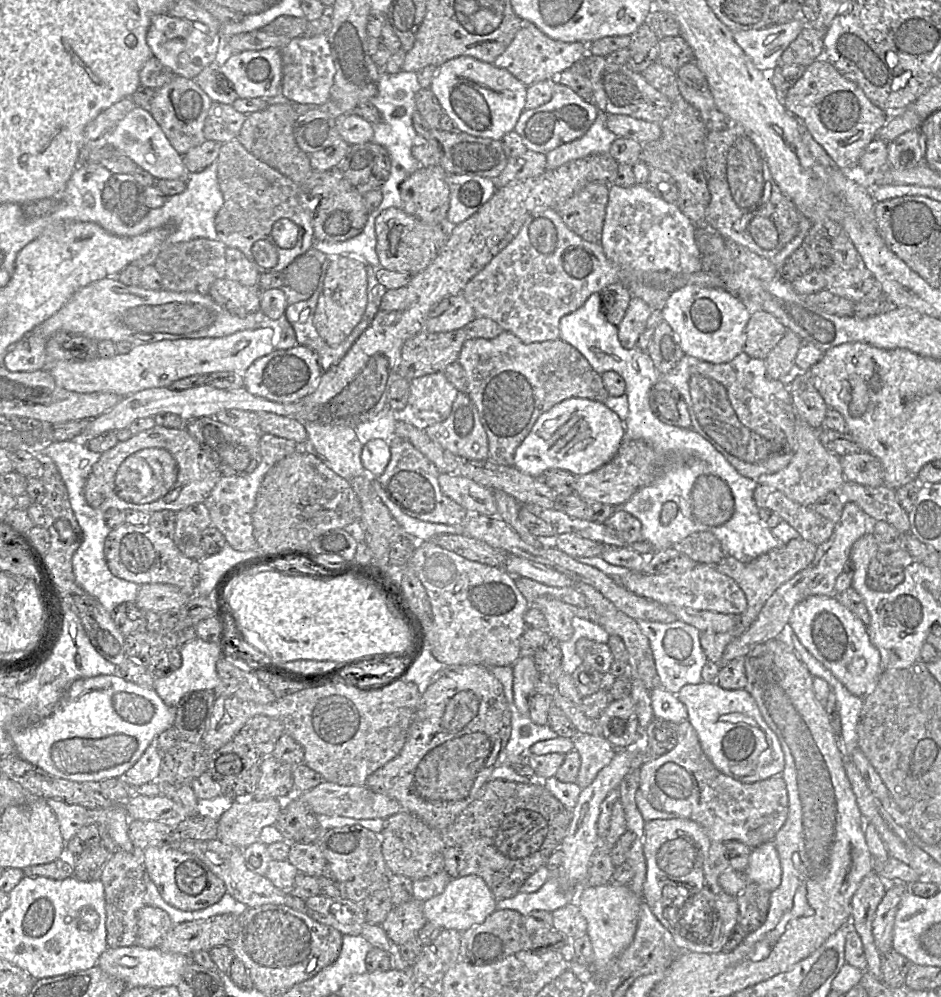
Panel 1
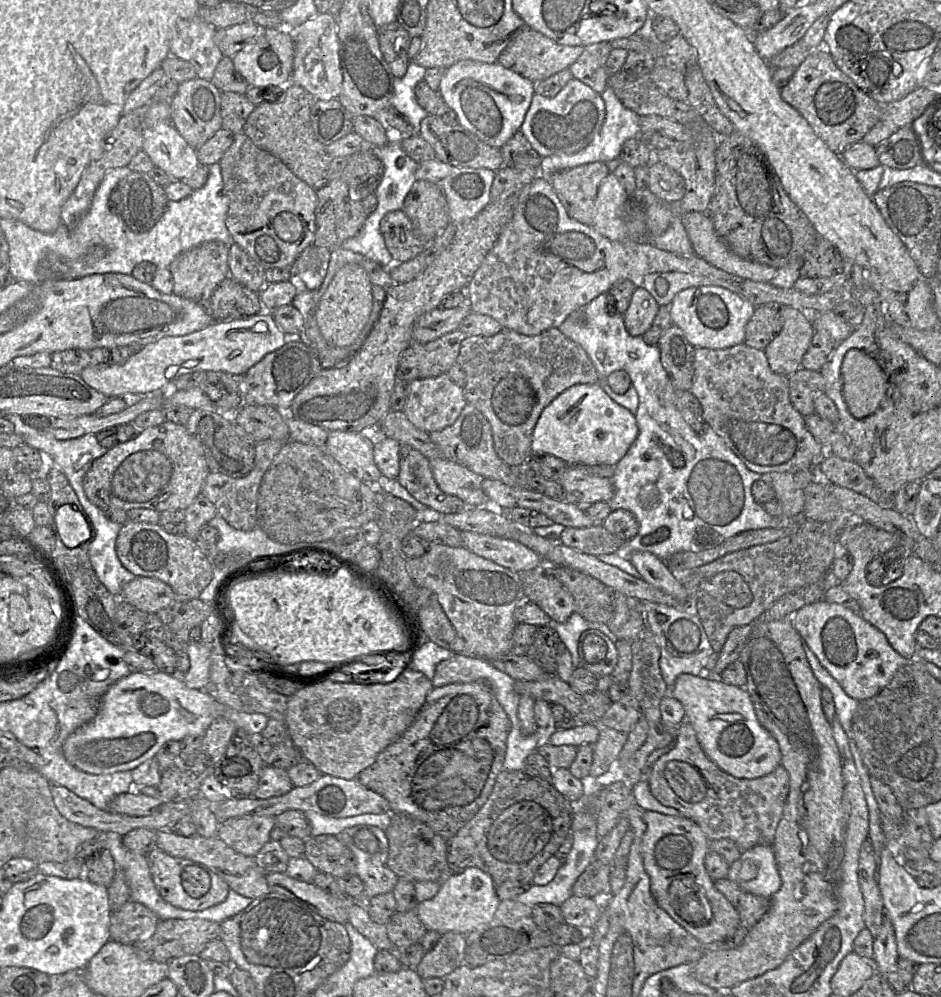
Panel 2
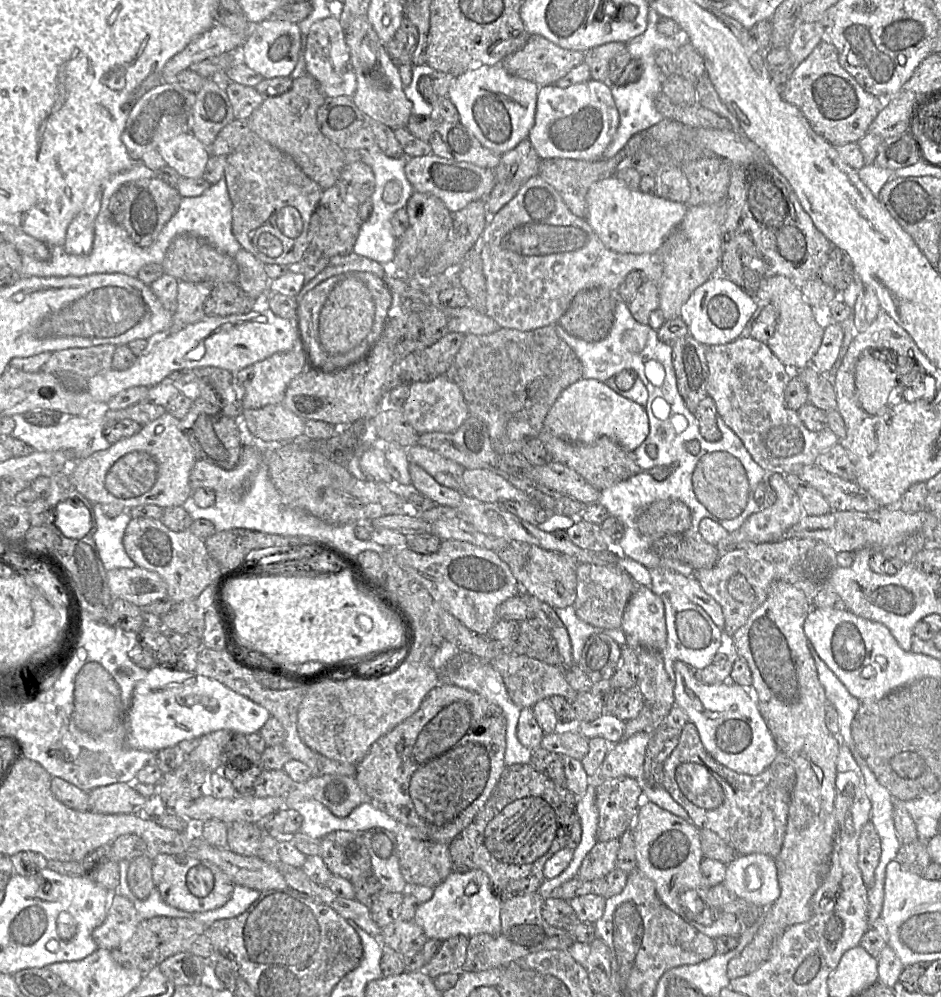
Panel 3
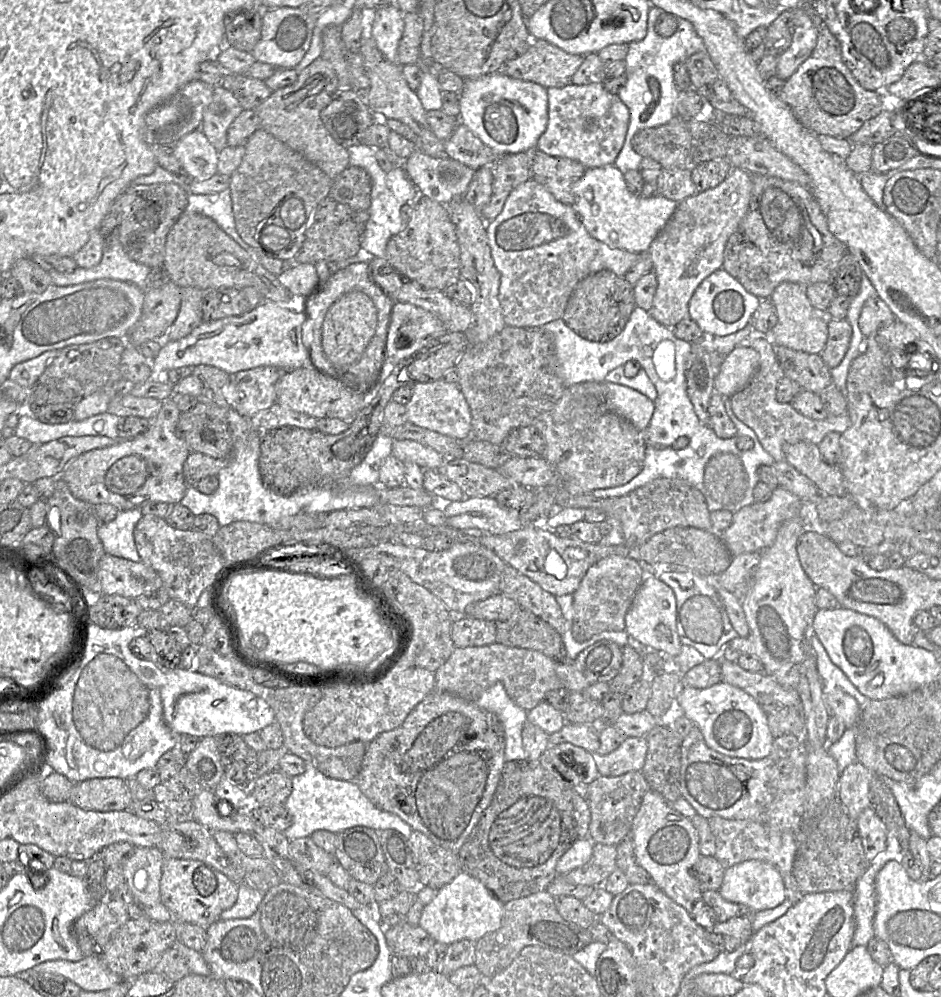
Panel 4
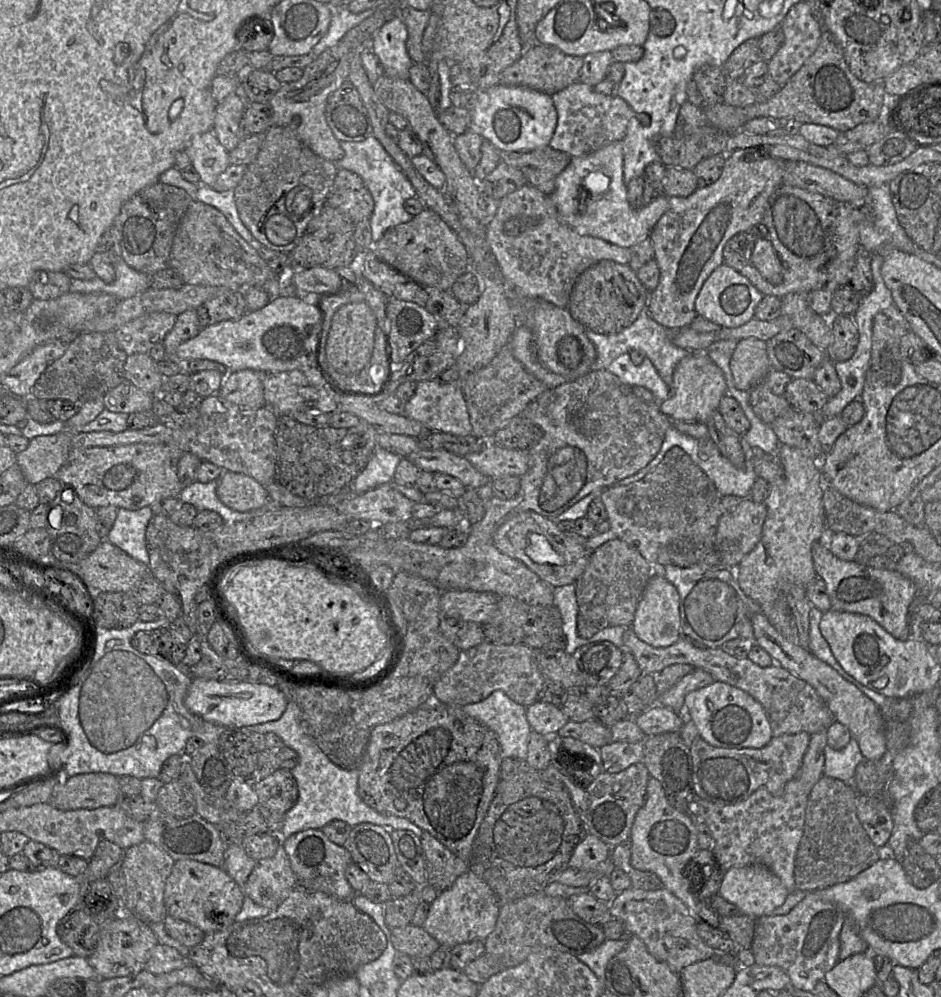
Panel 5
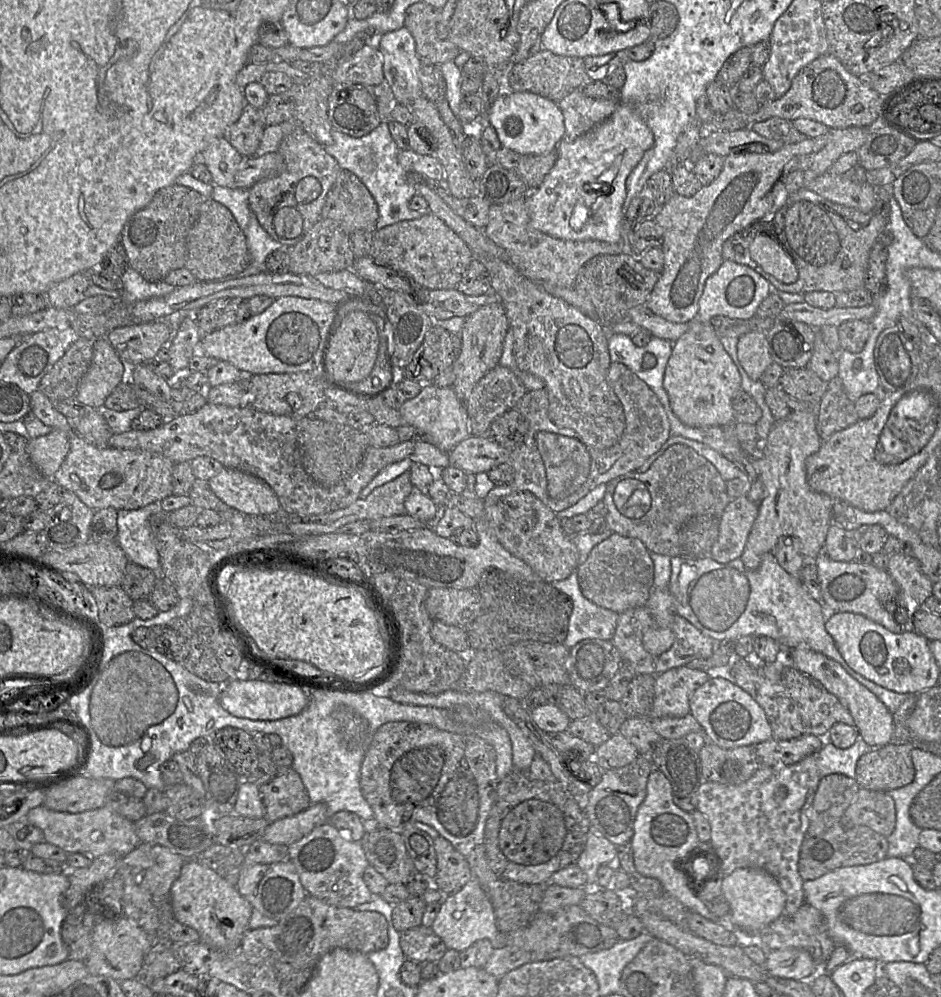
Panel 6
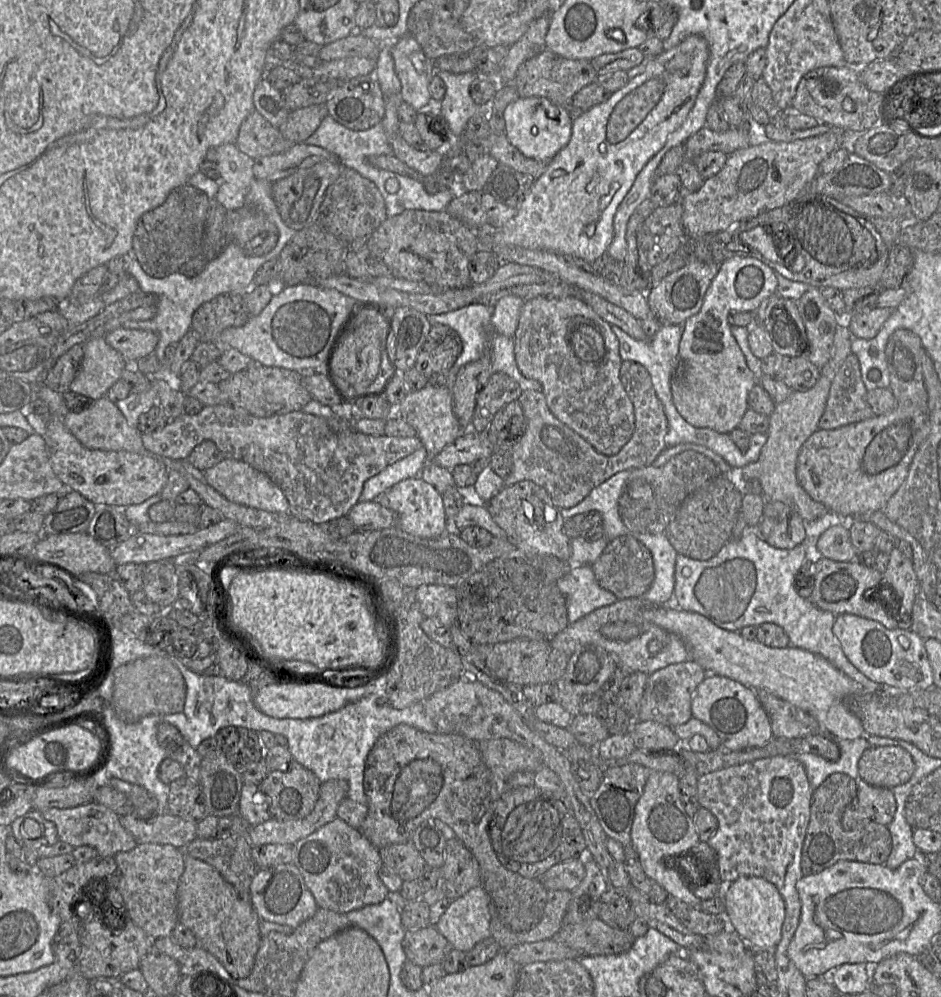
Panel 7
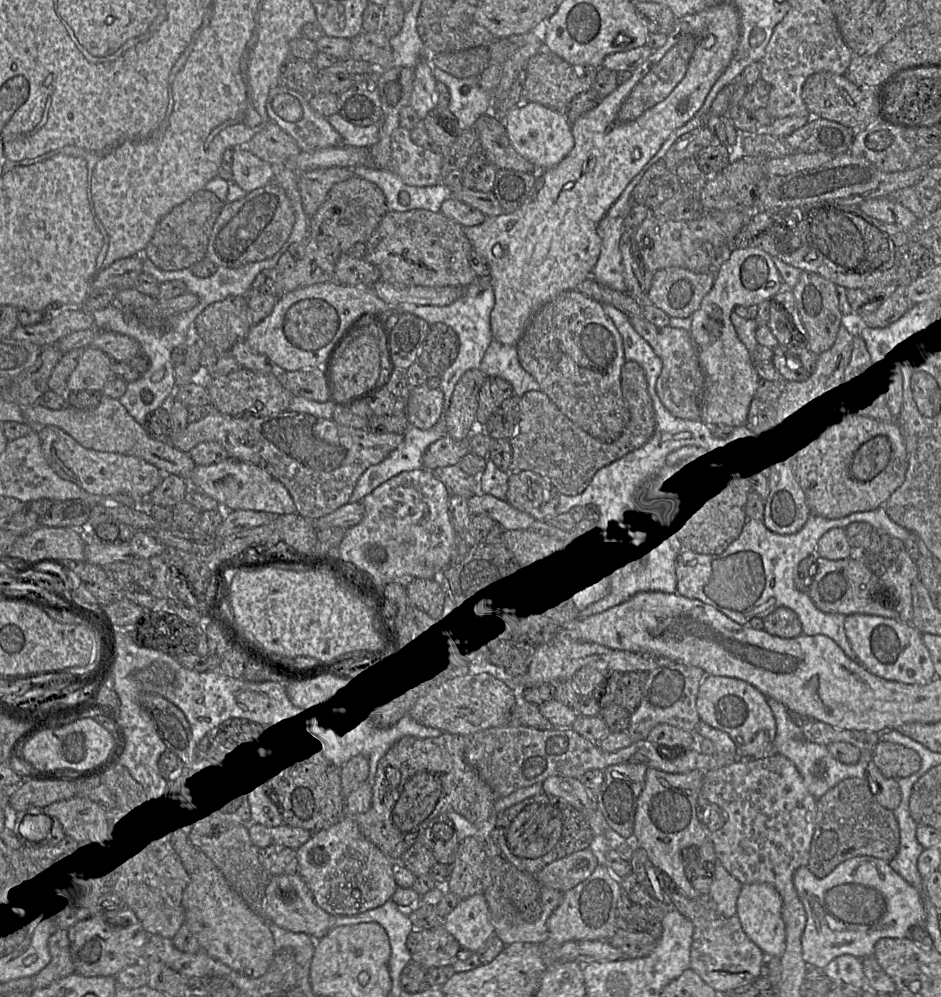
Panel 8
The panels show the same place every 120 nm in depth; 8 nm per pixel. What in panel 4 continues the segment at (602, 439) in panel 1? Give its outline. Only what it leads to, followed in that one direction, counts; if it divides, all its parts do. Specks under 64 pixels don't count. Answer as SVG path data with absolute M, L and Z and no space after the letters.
M603 382L603 402L640 431L648 427L655 409L654 402L642 393L610 382Z

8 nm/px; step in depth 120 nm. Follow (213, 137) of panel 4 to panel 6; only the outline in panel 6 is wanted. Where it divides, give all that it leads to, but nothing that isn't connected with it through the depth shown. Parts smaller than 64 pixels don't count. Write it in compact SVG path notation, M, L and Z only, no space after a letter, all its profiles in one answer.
M247 104L240 118L229 128L227 139L244 158L255 156L265 129L256 108Z

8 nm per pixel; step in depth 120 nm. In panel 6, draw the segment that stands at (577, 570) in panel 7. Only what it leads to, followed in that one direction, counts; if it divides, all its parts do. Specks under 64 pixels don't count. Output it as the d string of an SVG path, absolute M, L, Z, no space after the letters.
M577 570L566 579L551 584L572 600L572 613L564 640L567 648L571 649L585 639L611 640L613 638L619 614L600 607L583 596L578 583Z

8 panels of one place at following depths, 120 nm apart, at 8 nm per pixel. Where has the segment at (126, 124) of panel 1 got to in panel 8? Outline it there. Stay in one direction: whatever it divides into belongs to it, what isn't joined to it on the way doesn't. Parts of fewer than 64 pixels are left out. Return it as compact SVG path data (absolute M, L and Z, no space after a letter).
M233 149L232 156L233 183L246 193L252 192L274 180L277 166L259 159L247 149Z

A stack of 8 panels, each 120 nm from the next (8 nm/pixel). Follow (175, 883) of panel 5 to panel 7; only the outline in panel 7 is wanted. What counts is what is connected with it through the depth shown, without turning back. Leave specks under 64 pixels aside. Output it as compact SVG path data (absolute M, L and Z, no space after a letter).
M184 853L184 872L178 885L178 922L193 932L197 946L214 955L235 979L248 977L253 969L262 934L260 917L232 885L211 865Z

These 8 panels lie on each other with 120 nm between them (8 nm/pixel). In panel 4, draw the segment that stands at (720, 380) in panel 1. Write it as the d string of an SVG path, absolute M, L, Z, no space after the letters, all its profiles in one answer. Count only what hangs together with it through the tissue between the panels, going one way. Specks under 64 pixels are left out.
M752 335L742 340L738 346L755 349L759 353L760 363L750 383L729 398L730 406L736 418L755 432L762 447L772 456L774 462L786 460L783 452L783 445L786 443L809 442L818 445L828 433L842 434L849 428L851 419L847 413L814 420L800 414L790 403L777 401L777 385L785 375L777 360L774 345L766 335Z

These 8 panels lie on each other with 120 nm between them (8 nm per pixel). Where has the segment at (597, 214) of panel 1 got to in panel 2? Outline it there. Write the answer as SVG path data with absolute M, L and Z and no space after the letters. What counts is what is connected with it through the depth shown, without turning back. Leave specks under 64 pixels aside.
M594 162L556 172L550 178L552 187L570 218L593 226L595 200L600 183L621 162Z

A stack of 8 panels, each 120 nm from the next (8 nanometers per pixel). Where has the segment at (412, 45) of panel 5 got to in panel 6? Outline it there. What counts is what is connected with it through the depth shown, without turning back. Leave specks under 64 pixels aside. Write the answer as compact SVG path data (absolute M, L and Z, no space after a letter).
M423 1L408 7L404 27L415 40L416 54L422 65L439 66L450 62L461 50L448 39L442 40L437 34L437 23L442 8L436 8Z

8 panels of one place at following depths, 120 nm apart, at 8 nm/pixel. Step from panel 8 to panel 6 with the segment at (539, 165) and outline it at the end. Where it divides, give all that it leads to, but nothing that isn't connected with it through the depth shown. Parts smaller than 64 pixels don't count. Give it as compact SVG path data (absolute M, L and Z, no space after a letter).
M503 91L486 114L502 147L521 154L540 155L557 149L564 138L564 117L557 102L532 92Z

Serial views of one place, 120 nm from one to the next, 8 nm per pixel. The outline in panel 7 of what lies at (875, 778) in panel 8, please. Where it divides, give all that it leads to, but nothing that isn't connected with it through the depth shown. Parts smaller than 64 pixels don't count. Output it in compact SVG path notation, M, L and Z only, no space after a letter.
M858 779L857 794L846 807L841 824L844 830L852 830L859 821L869 819L889 826L897 809L892 789L872 786Z

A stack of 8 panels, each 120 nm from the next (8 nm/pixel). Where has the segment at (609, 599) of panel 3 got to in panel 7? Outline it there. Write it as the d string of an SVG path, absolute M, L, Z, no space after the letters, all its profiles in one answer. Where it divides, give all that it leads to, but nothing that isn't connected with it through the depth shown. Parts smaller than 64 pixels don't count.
M632 534L610 541L590 566L599 585L613 593L618 600L642 596L654 579L652 554Z

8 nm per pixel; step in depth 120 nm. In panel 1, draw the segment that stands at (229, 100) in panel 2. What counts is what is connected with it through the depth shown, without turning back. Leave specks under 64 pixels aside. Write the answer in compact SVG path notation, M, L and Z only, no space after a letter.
M213 101L204 124L205 139L222 144L236 139L246 117L235 110L233 105Z

